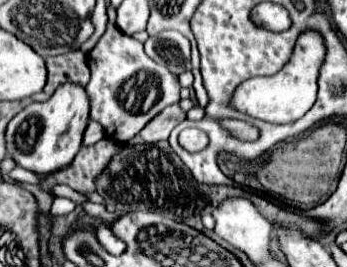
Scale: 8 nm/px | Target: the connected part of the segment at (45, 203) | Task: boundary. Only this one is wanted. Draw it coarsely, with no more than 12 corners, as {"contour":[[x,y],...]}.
{"contour":[[16,182],[38,199],[40,213],[48,215],[54,197],[39,185]]}

